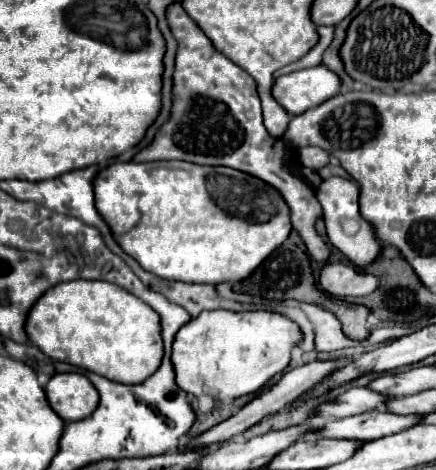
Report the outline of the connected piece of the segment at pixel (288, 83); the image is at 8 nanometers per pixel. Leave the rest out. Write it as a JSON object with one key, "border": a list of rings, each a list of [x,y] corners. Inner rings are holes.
{"border":[[[324,64],[308,70],[298,70],[274,80],[272,96],[284,106],[290,116],[298,116],[312,106],[320,106],[328,98],[336,96],[340,80]]]}

